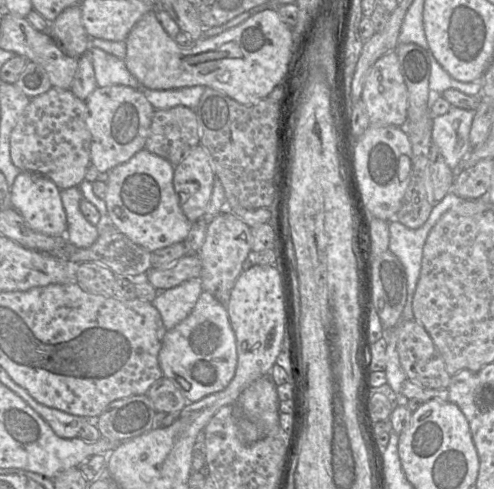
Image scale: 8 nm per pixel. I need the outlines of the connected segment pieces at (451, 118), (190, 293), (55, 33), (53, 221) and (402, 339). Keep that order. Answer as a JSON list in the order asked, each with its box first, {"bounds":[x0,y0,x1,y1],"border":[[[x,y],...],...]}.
[{"bounds":[432,106,475,172],"border":[[[451,106],[446,114],[432,119],[432,143],[438,147],[446,164],[454,172],[457,172],[457,170],[460,169],[461,162],[472,150],[469,141],[469,133],[474,115],[475,111]]]},{"bounds":[151,277,202,331],"border":[[[200,277],[191,278],[174,288],[166,289],[151,302],[160,313],[166,331],[188,317],[202,291]]]},{"bounds":[49,4,90,59],"border":[[[80,4],[64,9],[53,22],[49,22],[49,34],[70,57],[79,59],[90,49]]]},{"bounds":[10,172,67,236],"border":[[[21,172],[10,187],[11,205],[31,229],[51,236],[64,236],[67,231],[67,218],[60,190],[52,180],[43,175]]]},{"bounds":[397,319,451,401],"border":[[[415,319],[401,321],[397,326],[397,352],[407,379],[403,382],[401,396],[404,399],[419,401],[448,401],[448,386],[451,376],[445,369],[445,363],[424,327]]]}]

